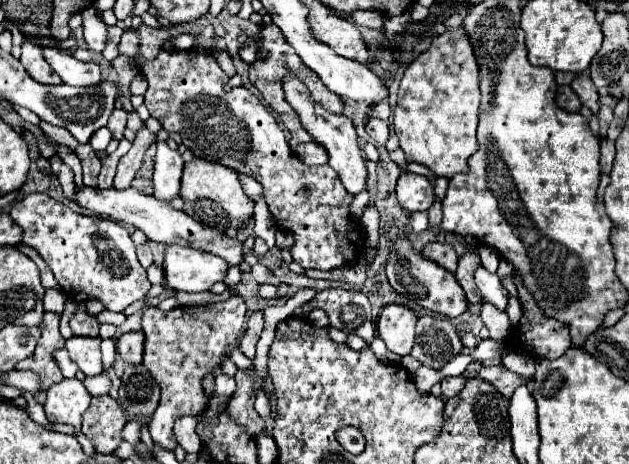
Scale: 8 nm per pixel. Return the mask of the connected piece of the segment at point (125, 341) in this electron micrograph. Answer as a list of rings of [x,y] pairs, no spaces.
[[[132,331],[132,333],[124,333],[118,339],[118,357],[122,357],[128,363],[140,363],[142,361],[142,341],[144,341],[144,333],[142,331]]]

